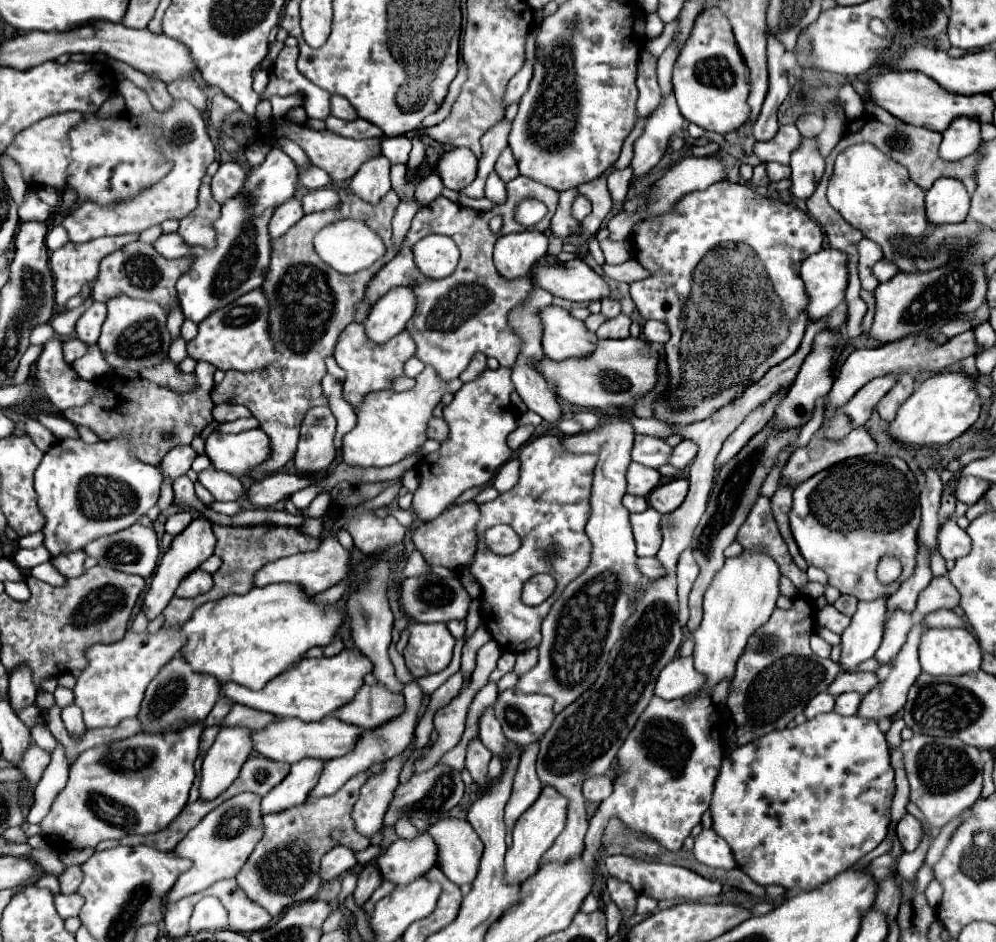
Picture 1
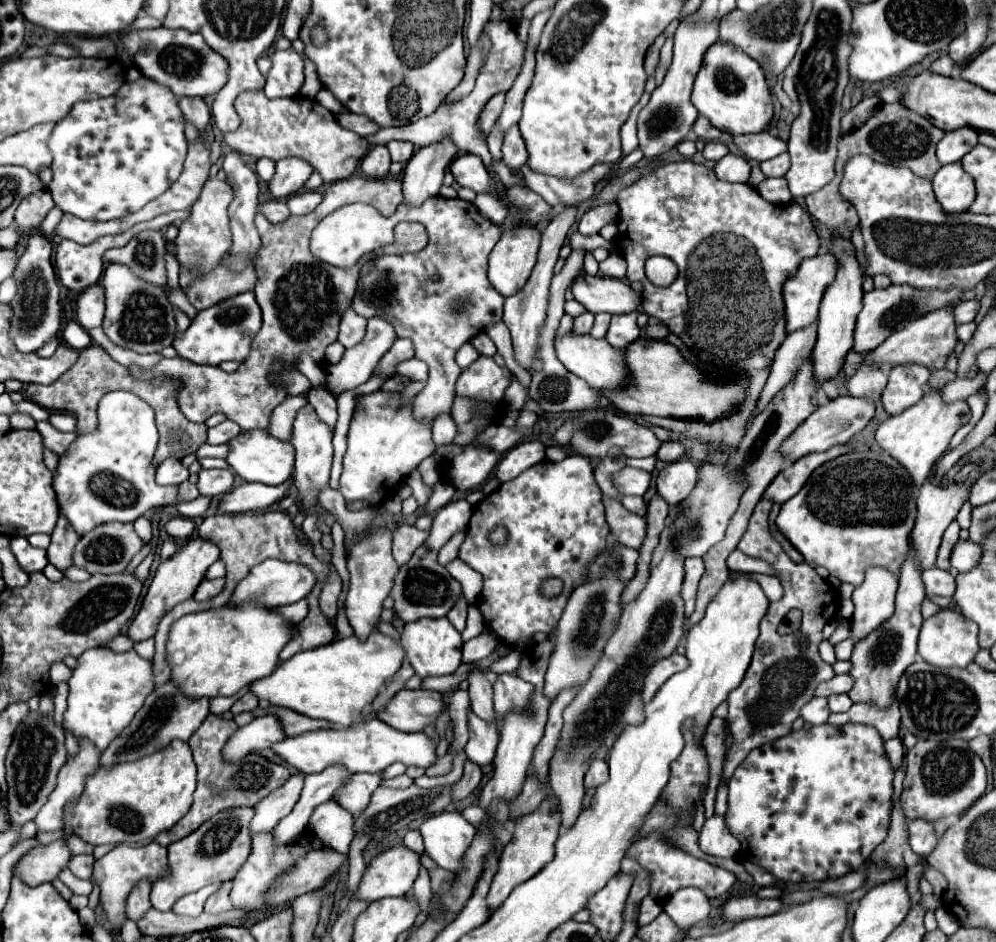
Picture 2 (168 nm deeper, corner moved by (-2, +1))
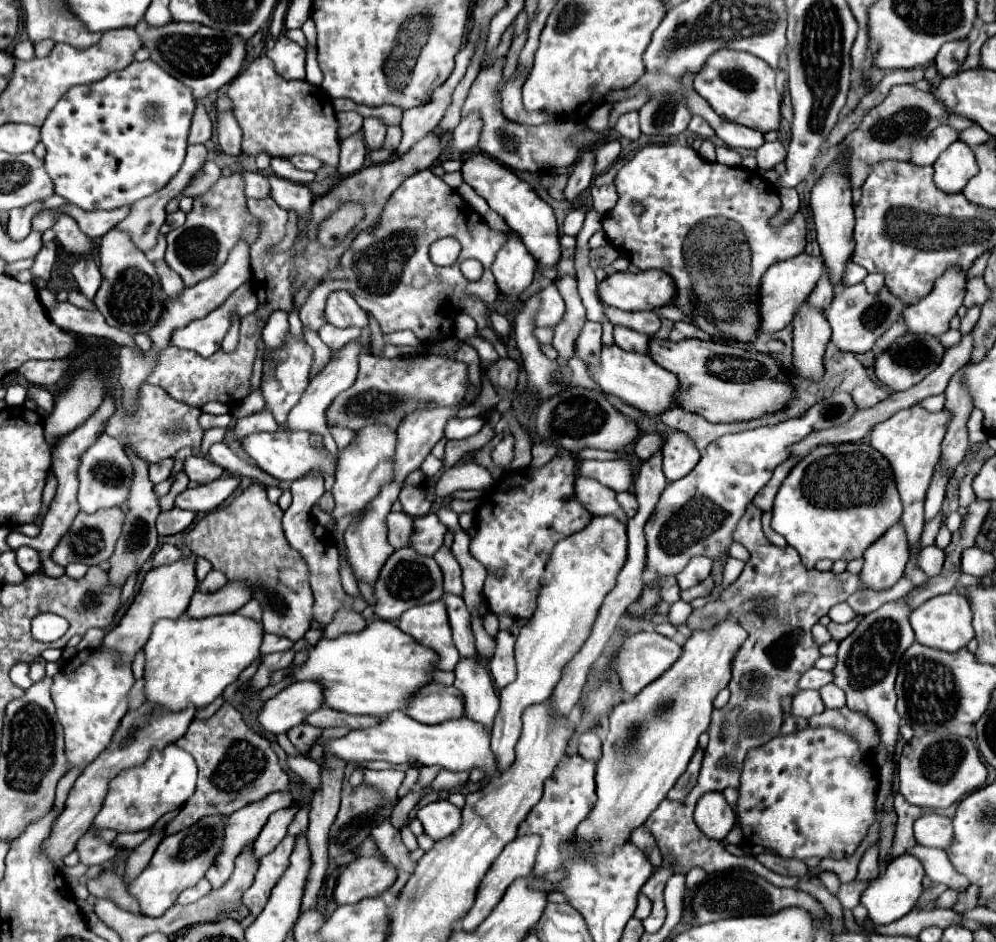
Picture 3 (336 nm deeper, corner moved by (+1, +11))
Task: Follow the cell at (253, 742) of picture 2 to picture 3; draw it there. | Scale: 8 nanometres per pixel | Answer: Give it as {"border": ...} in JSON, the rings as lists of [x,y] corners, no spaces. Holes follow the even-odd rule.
{"border":[[[297,681],[271,697],[259,711],[257,723],[267,733],[287,733],[293,725],[323,707],[323,685],[319,681]]]}

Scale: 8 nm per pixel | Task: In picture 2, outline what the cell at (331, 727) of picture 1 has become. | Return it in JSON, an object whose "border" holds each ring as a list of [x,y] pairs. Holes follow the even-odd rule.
{"border":[[[380,719],[356,721],[348,729],[316,729],[296,737],[286,737],[270,747],[278,757],[302,773],[320,773],[332,763],[342,763],[352,773],[378,773],[400,761],[406,767],[430,767],[436,761],[436,745],[424,733],[402,733]]]}

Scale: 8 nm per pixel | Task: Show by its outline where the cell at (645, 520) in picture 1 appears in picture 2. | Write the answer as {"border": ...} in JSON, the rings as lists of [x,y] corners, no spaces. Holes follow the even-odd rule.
{"border":[[[602,499],[606,507],[606,521],[610,525],[612,535],[616,535],[616,541],[630,547],[630,549],[640,549],[646,537],[646,517],[640,517],[636,513],[630,513],[620,505],[620,501],[614,499]]]}

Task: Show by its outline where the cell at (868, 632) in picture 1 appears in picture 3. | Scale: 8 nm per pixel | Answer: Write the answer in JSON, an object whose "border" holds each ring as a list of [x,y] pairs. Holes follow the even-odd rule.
{"border":[[[895,523],[879,541],[871,543],[865,551],[865,565],[861,571],[861,579],[867,589],[889,589],[901,577],[903,569],[909,561],[909,541],[903,529],[903,523]]]}

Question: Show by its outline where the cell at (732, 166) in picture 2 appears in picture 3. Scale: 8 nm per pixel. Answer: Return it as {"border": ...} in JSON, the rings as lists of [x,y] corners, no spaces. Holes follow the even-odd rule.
{"border":[[[717,147],[717,163],[737,167],[737,165],[741,165],[741,161],[743,161],[743,157],[737,151],[733,151],[729,147]]]}

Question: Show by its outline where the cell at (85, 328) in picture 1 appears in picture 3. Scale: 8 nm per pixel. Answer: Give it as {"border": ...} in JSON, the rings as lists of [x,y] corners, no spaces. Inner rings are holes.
{"border":[[[89,255],[89,257],[79,257],[73,267],[71,267],[71,273],[79,285],[79,291],[87,297],[87,299],[93,299],[99,285],[101,285],[101,273],[99,273],[99,261],[95,255]]]}

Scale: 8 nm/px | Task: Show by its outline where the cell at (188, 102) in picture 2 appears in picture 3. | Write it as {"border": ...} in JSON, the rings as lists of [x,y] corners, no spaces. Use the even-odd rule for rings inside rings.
{"border":[[[199,103],[193,115],[193,123],[191,123],[191,133],[189,133],[189,143],[207,143],[213,135],[213,121],[209,119],[205,107]]]}

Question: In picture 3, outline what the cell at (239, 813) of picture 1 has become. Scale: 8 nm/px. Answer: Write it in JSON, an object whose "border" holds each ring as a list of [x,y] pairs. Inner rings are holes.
{"border":[[[223,815],[217,817],[205,817],[191,825],[189,829],[177,833],[177,835],[167,835],[161,845],[157,847],[151,863],[133,883],[127,885],[127,891],[139,901],[141,915],[147,917],[161,917],[179,897],[181,891],[197,885],[199,879],[205,877],[209,863],[213,863],[213,857],[221,851],[221,837],[223,837]]]}

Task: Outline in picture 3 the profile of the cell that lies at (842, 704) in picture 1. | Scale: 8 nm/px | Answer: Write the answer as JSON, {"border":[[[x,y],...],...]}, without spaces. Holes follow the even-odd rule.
{"border":[[[833,683],[821,687],[819,695],[821,695],[827,709],[839,709],[845,705],[845,693],[841,689],[837,689],[837,685],[833,685]]]}

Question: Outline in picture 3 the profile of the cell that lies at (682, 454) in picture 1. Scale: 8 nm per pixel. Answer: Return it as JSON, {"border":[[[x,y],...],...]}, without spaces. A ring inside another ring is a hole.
{"border":[[[651,433],[651,435],[641,435],[637,441],[635,441],[635,455],[639,459],[649,459],[657,449],[663,447],[663,437],[657,435],[657,433]]]}

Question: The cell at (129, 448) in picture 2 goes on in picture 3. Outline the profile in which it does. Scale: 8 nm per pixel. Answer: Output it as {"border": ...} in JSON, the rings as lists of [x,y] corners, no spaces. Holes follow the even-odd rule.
{"border":[[[103,433],[81,457],[79,463],[79,505],[81,511],[93,513],[103,507],[115,507],[127,501],[129,485],[131,485],[133,473],[131,473],[131,461],[123,451],[123,445],[115,439]]]}

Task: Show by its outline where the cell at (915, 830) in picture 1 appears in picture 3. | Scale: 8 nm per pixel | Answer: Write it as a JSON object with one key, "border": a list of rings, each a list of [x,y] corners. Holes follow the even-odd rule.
{"border":[[[927,813],[915,821],[915,837],[925,847],[947,849],[953,841],[953,823],[947,817]]]}

